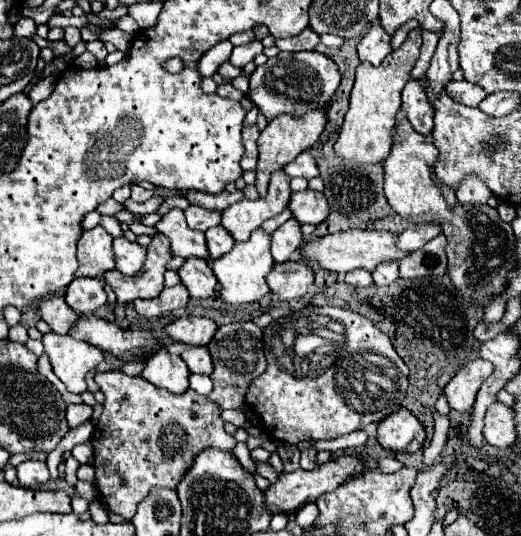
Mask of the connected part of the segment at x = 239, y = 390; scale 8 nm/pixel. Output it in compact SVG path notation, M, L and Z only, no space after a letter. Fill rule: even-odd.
M242 321L242 323L228 323L218 327L216 335L212 337L212 343L206 345L212 361L214 361L214 371L212 371L212 381L214 381L214 391L208 395L220 409L238 409L246 407L244 403L244 393L246 387L254 377L266 371L266 357L262 349L262 329L252 323L252 321Z

